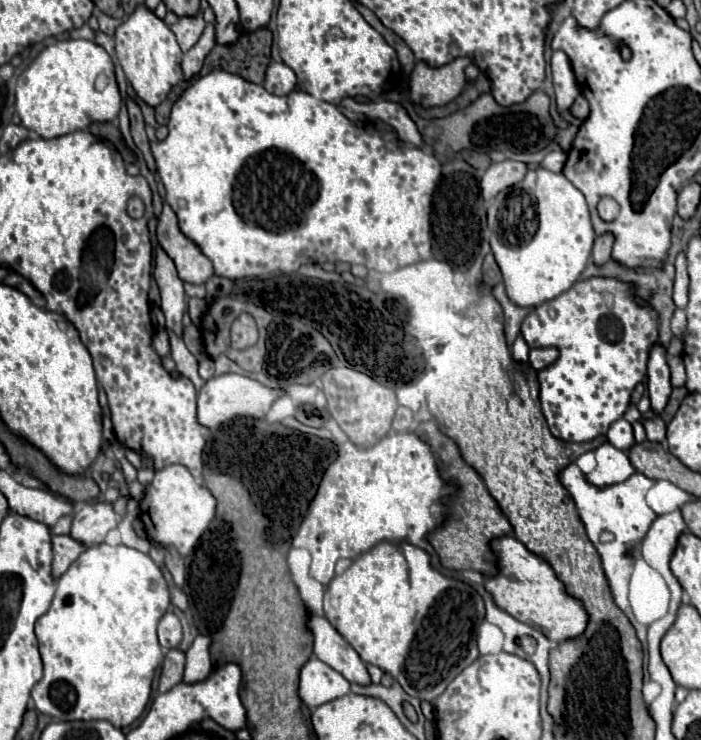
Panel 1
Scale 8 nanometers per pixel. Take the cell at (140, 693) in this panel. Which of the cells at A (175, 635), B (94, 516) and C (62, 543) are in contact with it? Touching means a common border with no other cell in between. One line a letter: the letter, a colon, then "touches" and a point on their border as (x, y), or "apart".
A: touches (157, 634)
B: touches (104, 537)
C: touches (72, 563)

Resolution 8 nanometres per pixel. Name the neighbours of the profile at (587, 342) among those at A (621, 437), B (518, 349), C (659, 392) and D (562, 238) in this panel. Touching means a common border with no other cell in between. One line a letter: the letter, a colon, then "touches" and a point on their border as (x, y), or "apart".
A: touches (612, 423)
B: touches (525, 340)
C: touches (648, 359)
D: touches (557, 296)

